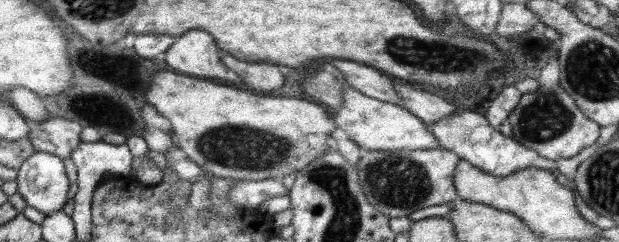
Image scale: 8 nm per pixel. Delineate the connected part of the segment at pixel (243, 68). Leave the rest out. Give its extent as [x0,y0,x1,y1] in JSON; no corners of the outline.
[218,52,284,90]

